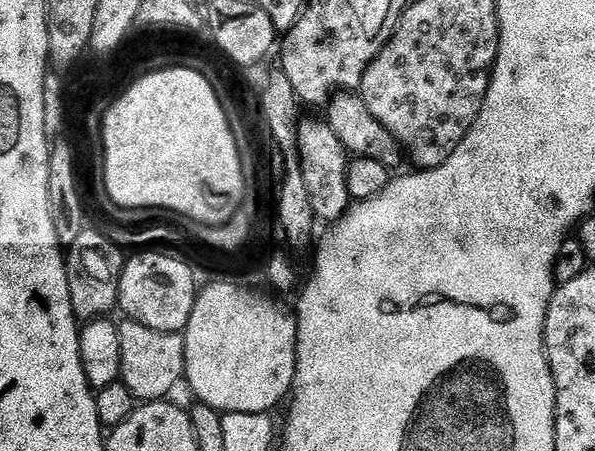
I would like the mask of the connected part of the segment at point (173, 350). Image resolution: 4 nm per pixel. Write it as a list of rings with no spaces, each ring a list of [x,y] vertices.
[[[126,319],[119,327],[121,380],[131,390],[134,401],[161,402],[185,374],[185,337],[179,332],[151,330],[139,322]]]

